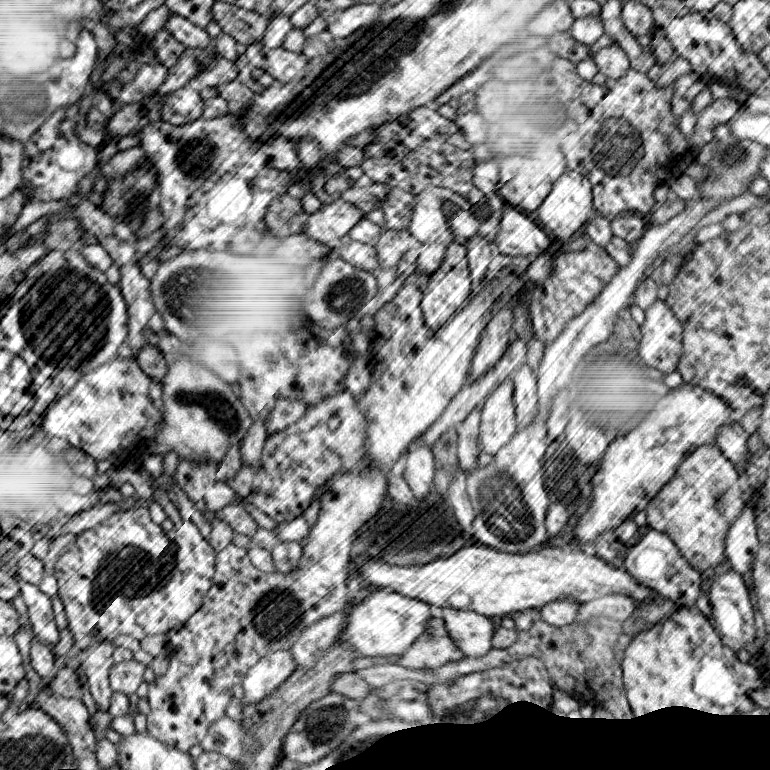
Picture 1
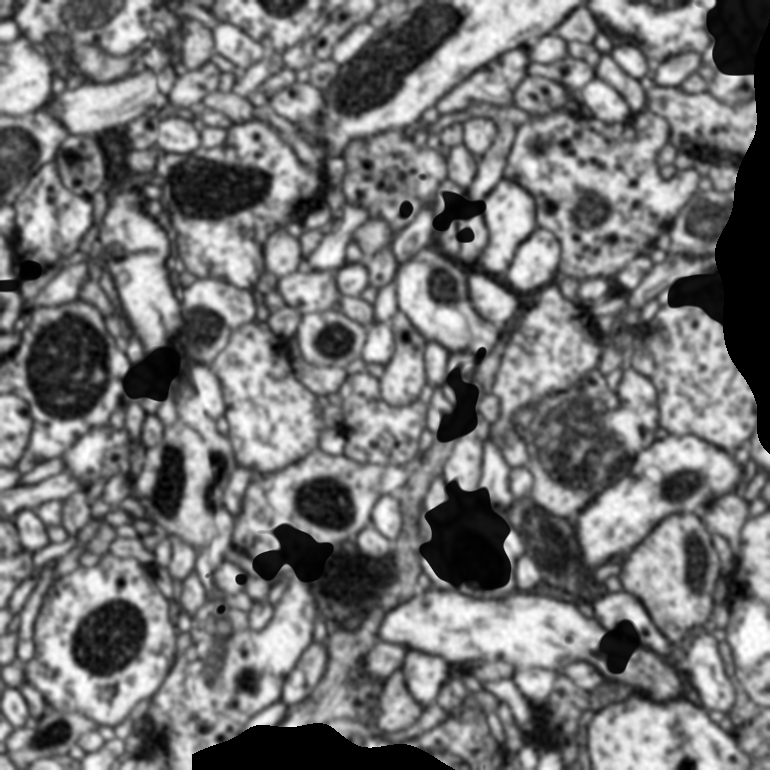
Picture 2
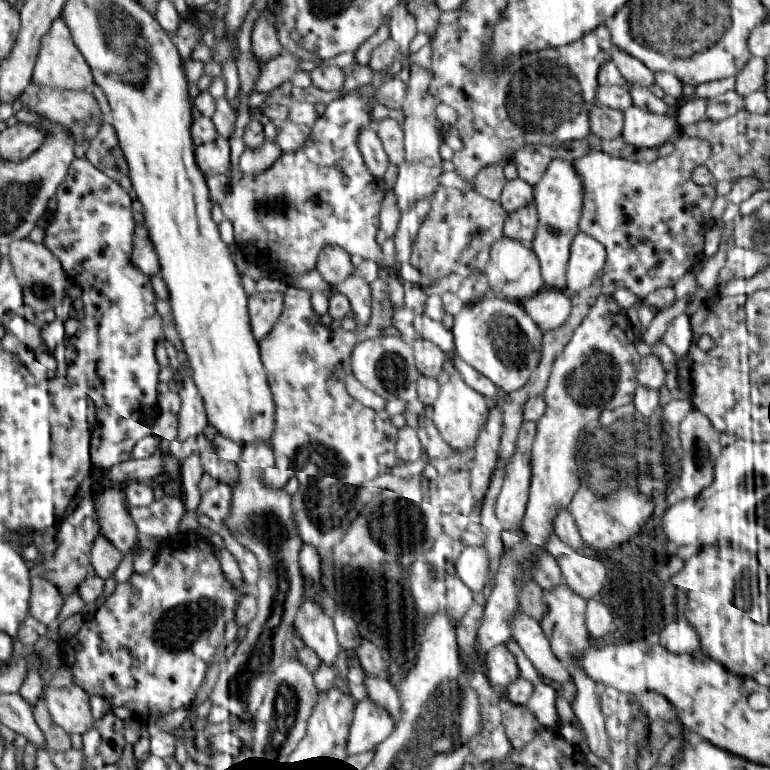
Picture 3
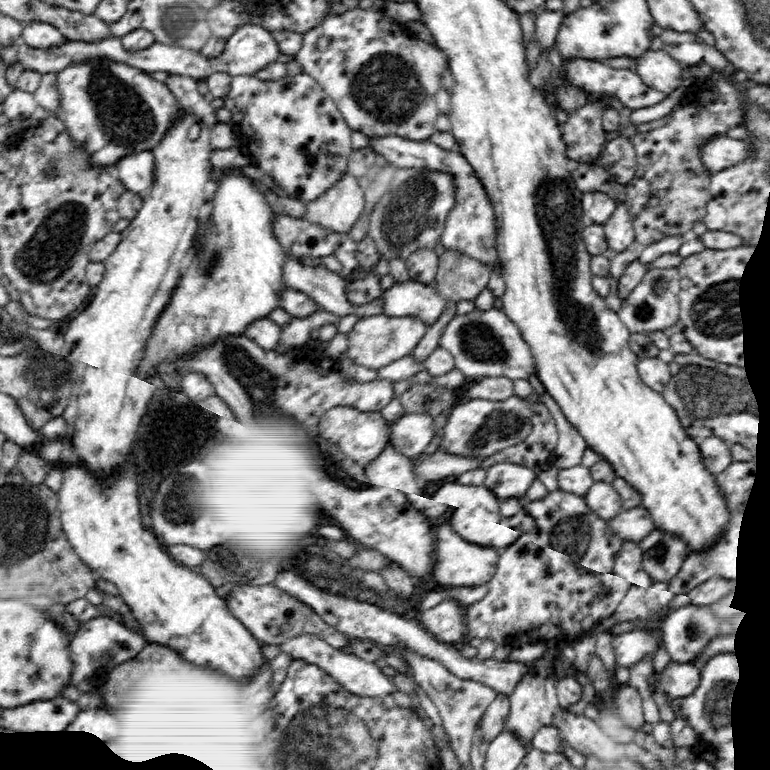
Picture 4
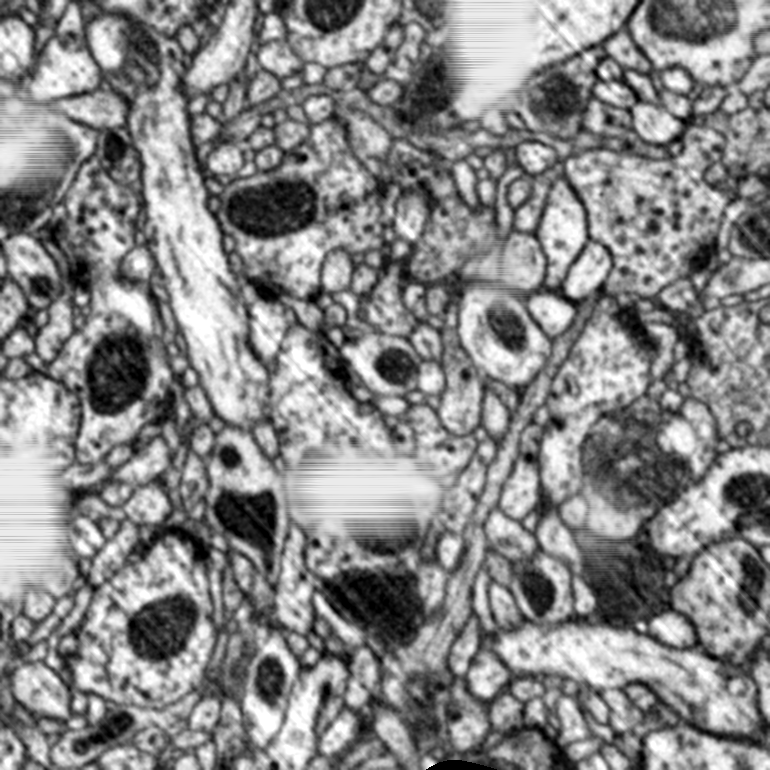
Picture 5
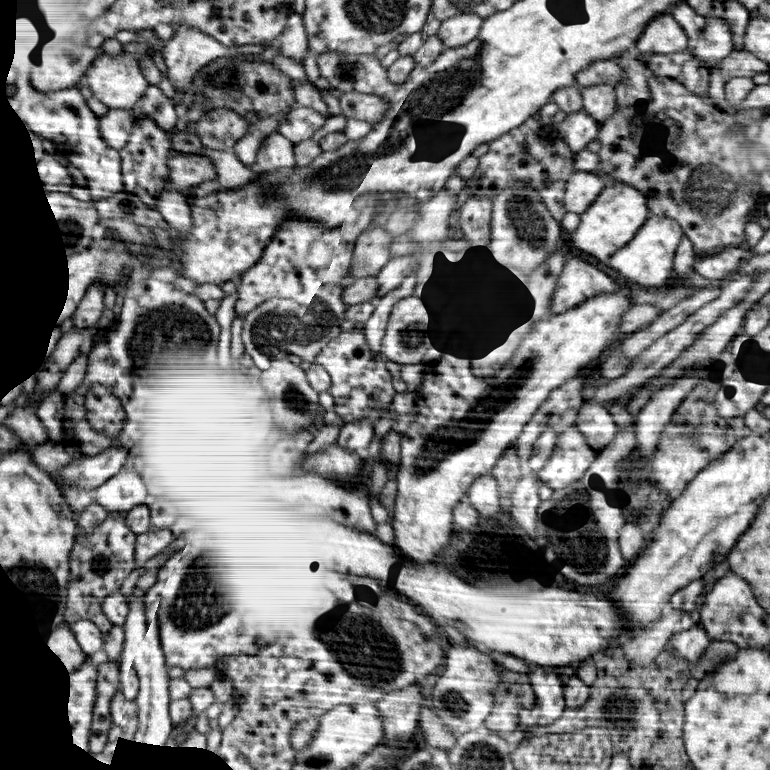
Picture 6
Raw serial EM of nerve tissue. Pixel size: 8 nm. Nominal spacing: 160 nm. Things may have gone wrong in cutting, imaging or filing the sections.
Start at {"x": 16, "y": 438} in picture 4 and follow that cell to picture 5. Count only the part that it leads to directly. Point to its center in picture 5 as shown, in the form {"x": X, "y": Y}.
{"x": 487, "y": 675}

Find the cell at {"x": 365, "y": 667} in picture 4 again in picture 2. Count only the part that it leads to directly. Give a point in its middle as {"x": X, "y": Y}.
{"x": 636, "y": 392}

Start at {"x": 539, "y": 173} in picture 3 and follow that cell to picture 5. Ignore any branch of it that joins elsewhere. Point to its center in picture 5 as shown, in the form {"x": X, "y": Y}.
{"x": 537, "y": 158}

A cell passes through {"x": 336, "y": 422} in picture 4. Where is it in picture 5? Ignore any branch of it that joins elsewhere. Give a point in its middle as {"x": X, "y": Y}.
{"x": 461, "y": 405}

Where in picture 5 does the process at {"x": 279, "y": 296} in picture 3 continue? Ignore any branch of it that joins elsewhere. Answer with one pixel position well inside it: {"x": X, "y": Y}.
{"x": 269, "y": 319}

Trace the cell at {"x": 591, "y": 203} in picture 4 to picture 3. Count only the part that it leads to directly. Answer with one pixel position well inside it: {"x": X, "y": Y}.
{"x": 214, "y": 158}

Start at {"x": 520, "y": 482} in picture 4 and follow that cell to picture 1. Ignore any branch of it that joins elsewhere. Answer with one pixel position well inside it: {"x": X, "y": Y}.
{"x": 485, "y": 176}

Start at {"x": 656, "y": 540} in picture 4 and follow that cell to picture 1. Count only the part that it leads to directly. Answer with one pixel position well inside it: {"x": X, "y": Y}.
{"x": 556, "y": 18}

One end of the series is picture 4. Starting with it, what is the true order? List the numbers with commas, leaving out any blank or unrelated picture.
4, 6, 1, 2, 5, 3

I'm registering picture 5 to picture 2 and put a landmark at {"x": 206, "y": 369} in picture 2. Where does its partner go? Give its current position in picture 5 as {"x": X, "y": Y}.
{"x": 255, "y": 388}

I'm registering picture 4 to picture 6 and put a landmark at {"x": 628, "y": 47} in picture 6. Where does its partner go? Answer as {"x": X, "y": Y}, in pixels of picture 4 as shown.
{"x": 644, "y": 529}

